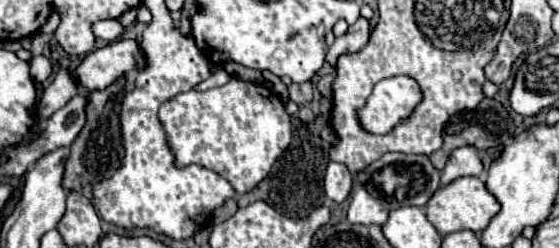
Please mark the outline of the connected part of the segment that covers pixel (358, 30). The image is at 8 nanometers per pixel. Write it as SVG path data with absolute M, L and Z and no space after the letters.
M359 18L353 26L349 26L349 30L343 36L335 38L335 42L329 46L327 62L335 66L337 56L359 52L367 42L369 42L369 22L365 18Z

